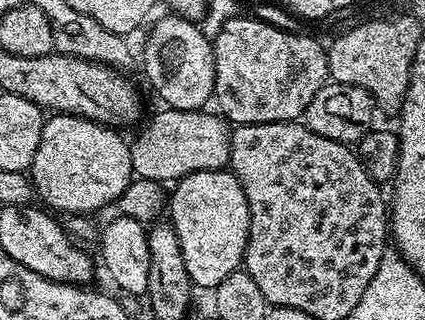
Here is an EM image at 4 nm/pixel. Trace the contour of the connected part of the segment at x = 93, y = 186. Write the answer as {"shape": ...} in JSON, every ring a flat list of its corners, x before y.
{"shape":[[58,113,52,114,50,117,44,118,43,128,41,129,41,142,37,144,37,153,33,153,33,161,29,168,29,178,32,187,35,188,36,196,41,200,52,212,60,213,64,216,69,215,86,215,90,216,91,211,99,211,102,207,107,207,114,204,121,197,121,193,125,193,125,189,131,184,133,178,133,172,131,169,131,148,129,146,128,140,122,139,120,132,114,127,106,126,102,123,94,123,91,119,86,119,80,115,60,115]]}

